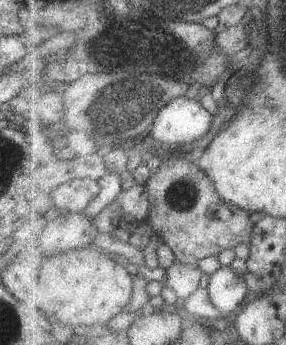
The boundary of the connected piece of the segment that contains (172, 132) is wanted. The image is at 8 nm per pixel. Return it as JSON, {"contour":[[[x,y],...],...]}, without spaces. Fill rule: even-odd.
{"contour":[[[181,96],[170,101],[159,114],[159,117],[155,120],[152,135],[157,142],[164,143],[166,145],[176,146],[181,143],[191,143],[200,137],[203,137],[213,125],[213,113],[196,98],[189,98],[187,96]]]}

